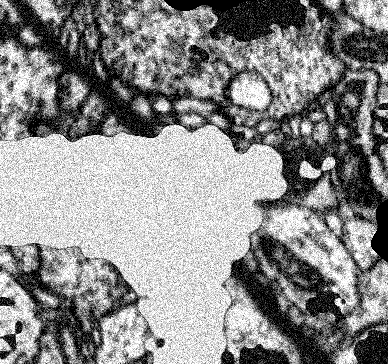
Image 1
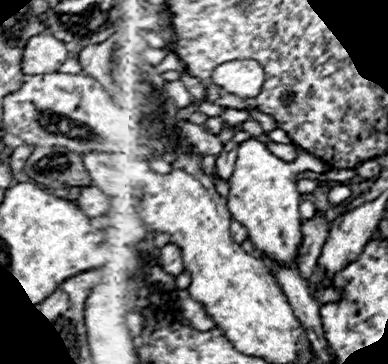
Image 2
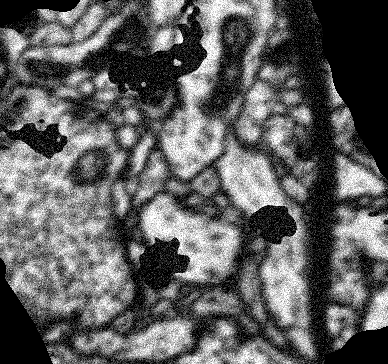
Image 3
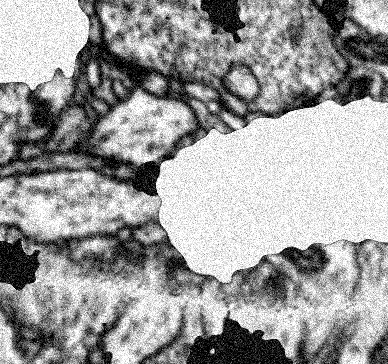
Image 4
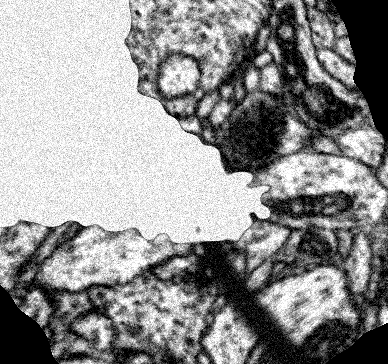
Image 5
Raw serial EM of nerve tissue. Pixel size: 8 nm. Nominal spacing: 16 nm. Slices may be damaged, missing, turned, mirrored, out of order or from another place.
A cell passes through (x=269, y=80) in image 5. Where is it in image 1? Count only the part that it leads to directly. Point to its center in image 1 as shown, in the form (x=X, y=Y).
(x=321, y=134)

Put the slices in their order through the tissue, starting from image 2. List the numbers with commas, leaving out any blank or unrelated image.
2, 1, 5, 4, 3

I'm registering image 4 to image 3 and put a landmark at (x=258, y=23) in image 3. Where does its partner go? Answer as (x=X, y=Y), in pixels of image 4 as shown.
(x=309, y=280)

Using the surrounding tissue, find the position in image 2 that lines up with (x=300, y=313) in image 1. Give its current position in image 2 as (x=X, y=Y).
(x=26, y=145)

